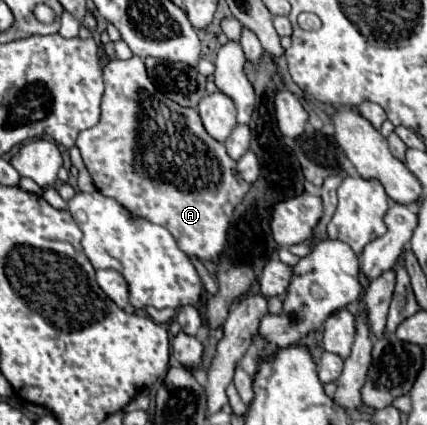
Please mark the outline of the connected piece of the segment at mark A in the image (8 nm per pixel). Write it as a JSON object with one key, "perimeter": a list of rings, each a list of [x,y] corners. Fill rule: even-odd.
{"perimeter":[[[141,57],[109,61],[103,69],[103,81],[105,93],[101,97],[99,123],[81,131],[77,137],[77,147],[97,191],[105,197],[113,197],[133,215],[163,225],[175,237],[183,253],[193,255],[199,261],[217,259],[227,247],[233,209],[241,203],[245,191],[249,191],[249,183],[237,179],[235,161],[229,159],[225,145],[209,137],[195,109],[173,103],[153,87]]]}

